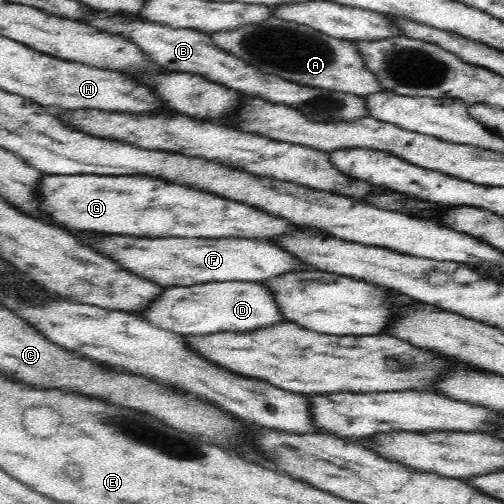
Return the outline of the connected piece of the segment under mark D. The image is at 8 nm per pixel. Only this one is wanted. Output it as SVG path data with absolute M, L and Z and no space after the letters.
M242 282L202 284L194 288L170 288L150 308L146 320L156 324L158 328L188 336L210 336L216 332L254 332L258 328L272 328L276 324L286 322L282 310L278 308L276 296L268 286Z

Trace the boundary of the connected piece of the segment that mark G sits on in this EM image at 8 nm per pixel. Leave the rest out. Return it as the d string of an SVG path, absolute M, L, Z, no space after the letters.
M44 176L42 182L42 208L52 214L56 222L72 230L96 230L104 234L118 236L148 236L148 238L164 238L164 236L180 236L180 238L246 238L246 240L264 240L264 242L280 242L290 232L310 230L308 226L296 226L280 216L272 216L264 210L252 208L250 204L242 204L236 200L228 200L216 196L212 192L156 180L150 176Z

